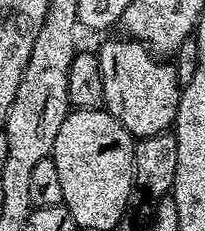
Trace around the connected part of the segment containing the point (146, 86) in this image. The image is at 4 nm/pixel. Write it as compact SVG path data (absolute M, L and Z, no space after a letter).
M106 40L97 49L100 74L104 74L104 108L135 138L167 131L178 116L180 85L173 63L161 64L138 40Z

